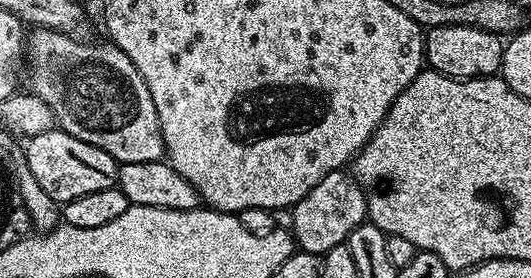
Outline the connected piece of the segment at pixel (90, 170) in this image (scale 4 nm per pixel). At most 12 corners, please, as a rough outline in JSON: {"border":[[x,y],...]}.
{"border":[[64,129],[33,135],[25,164],[55,201],[116,188],[119,162]]}

